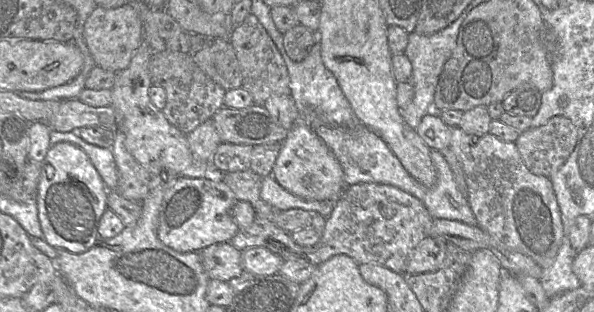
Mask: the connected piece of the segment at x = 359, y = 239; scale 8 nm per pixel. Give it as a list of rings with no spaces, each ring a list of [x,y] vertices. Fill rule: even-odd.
[[[358,183],[346,186],[335,201],[324,232],[313,246],[298,245],[290,233],[261,218],[255,218],[248,228],[239,230],[230,243],[240,251],[250,247],[268,247],[285,261],[304,259],[315,266],[335,255],[344,254],[354,259],[358,265],[374,263],[405,274],[409,254],[421,240],[429,237],[433,219],[419,199],[397,187]]]

